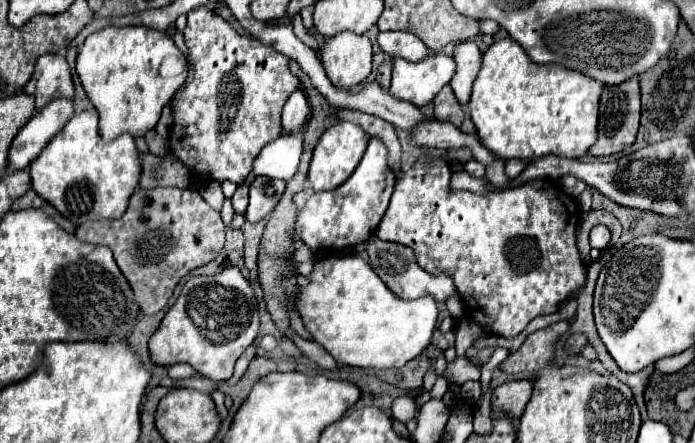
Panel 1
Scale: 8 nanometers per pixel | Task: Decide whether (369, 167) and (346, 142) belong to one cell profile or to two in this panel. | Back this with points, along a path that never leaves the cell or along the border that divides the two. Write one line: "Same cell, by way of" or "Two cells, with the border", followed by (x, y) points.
Two cells, with the border (312, 191), (334, 190), (334, 188), (344, 184), (362, 161), (369, 137)

